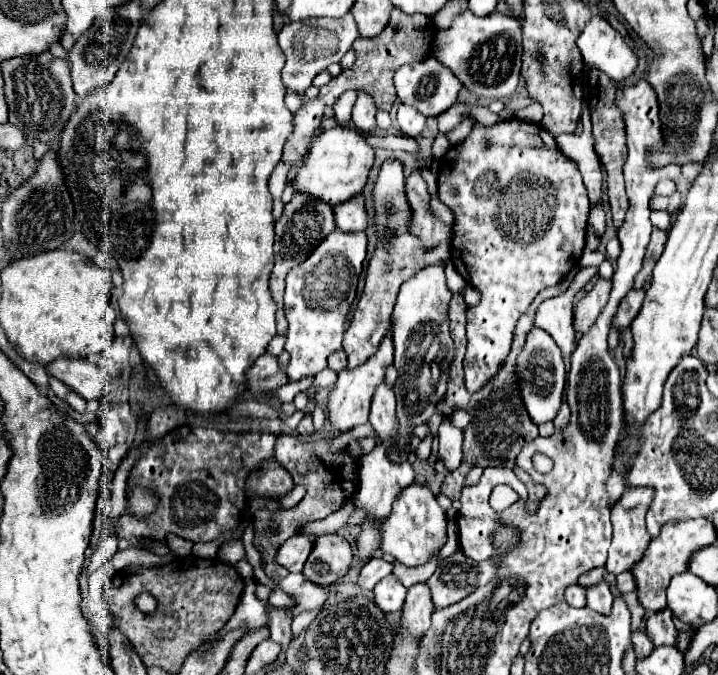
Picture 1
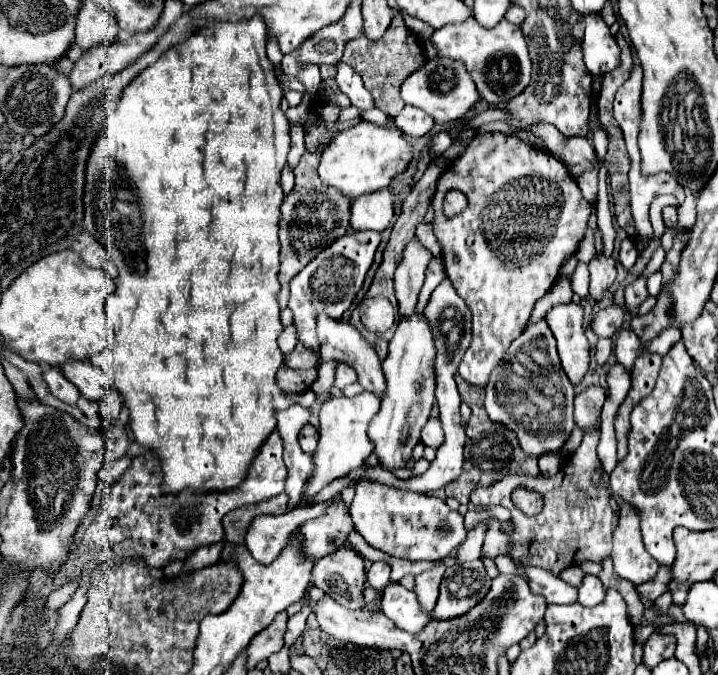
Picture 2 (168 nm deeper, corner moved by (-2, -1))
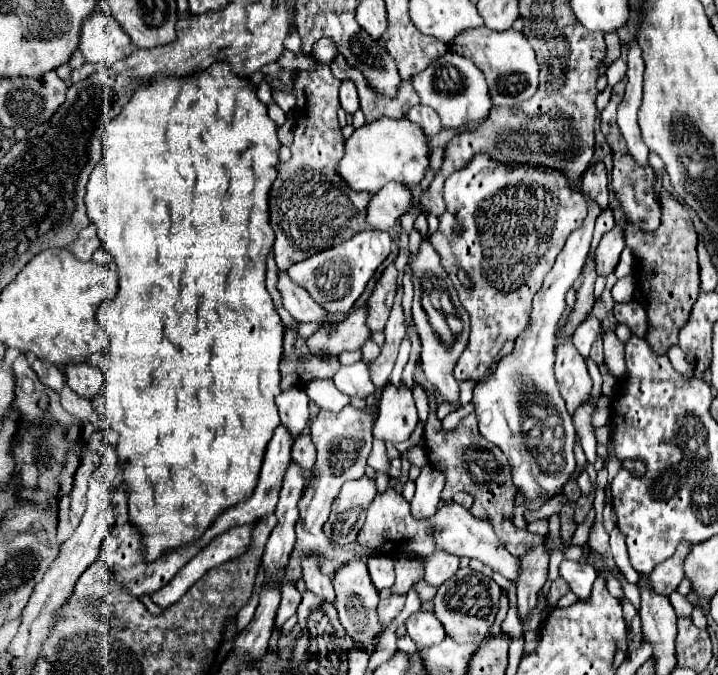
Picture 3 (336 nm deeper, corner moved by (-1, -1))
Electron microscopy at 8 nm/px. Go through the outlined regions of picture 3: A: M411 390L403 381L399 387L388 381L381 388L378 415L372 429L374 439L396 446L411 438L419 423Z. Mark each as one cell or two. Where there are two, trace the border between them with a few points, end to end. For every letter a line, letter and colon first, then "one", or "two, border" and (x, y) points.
A: one

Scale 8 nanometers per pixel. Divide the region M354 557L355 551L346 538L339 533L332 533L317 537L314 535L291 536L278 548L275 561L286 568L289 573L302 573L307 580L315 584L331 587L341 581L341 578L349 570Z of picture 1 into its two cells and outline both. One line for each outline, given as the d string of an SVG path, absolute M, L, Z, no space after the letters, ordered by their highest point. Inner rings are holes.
M339 533L320 535L313 541L302 574L315 584L331 587L341 581L354 557L353 547Z
M314 535L291 536L278 548L275 561L289 573L302 573L314 539Z

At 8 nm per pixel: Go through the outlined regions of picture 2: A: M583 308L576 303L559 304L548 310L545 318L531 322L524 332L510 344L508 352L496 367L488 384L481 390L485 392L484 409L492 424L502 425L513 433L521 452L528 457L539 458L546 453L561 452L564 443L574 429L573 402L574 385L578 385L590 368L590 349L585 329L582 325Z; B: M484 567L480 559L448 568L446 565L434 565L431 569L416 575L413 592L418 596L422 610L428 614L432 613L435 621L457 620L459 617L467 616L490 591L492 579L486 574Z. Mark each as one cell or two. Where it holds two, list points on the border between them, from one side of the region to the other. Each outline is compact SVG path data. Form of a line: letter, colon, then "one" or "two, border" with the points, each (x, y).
A: two, border (545, 318), (556, 341), (556, 350), (561, 368), (573, 385)
B: two, border (446, 567), (439, 583), (438, 596), (432, 612)

